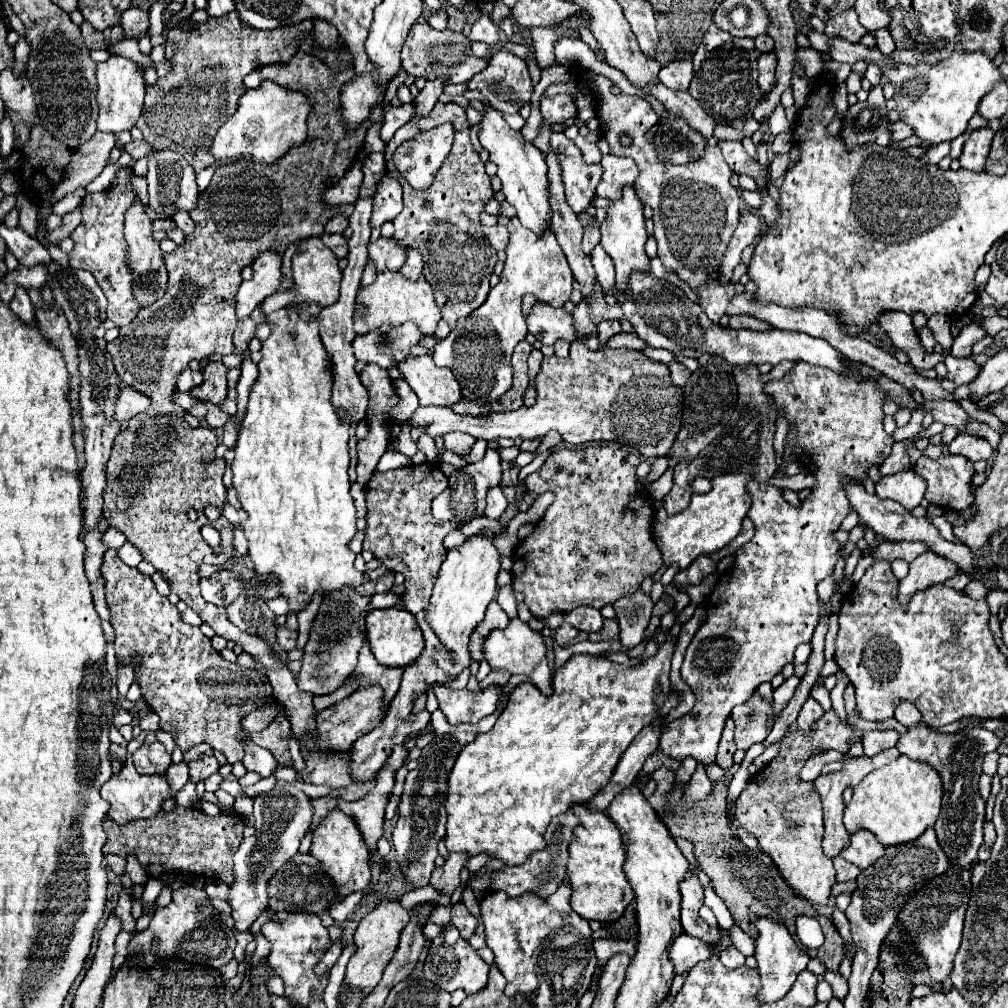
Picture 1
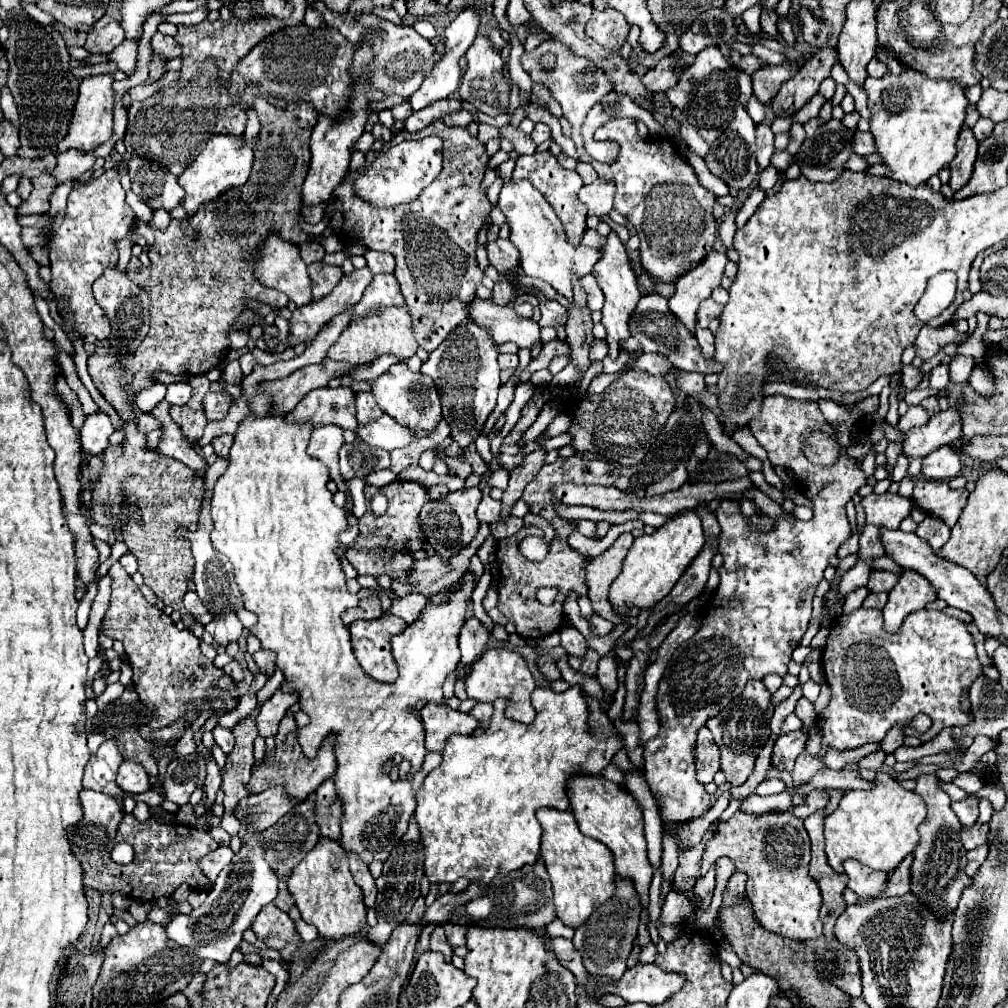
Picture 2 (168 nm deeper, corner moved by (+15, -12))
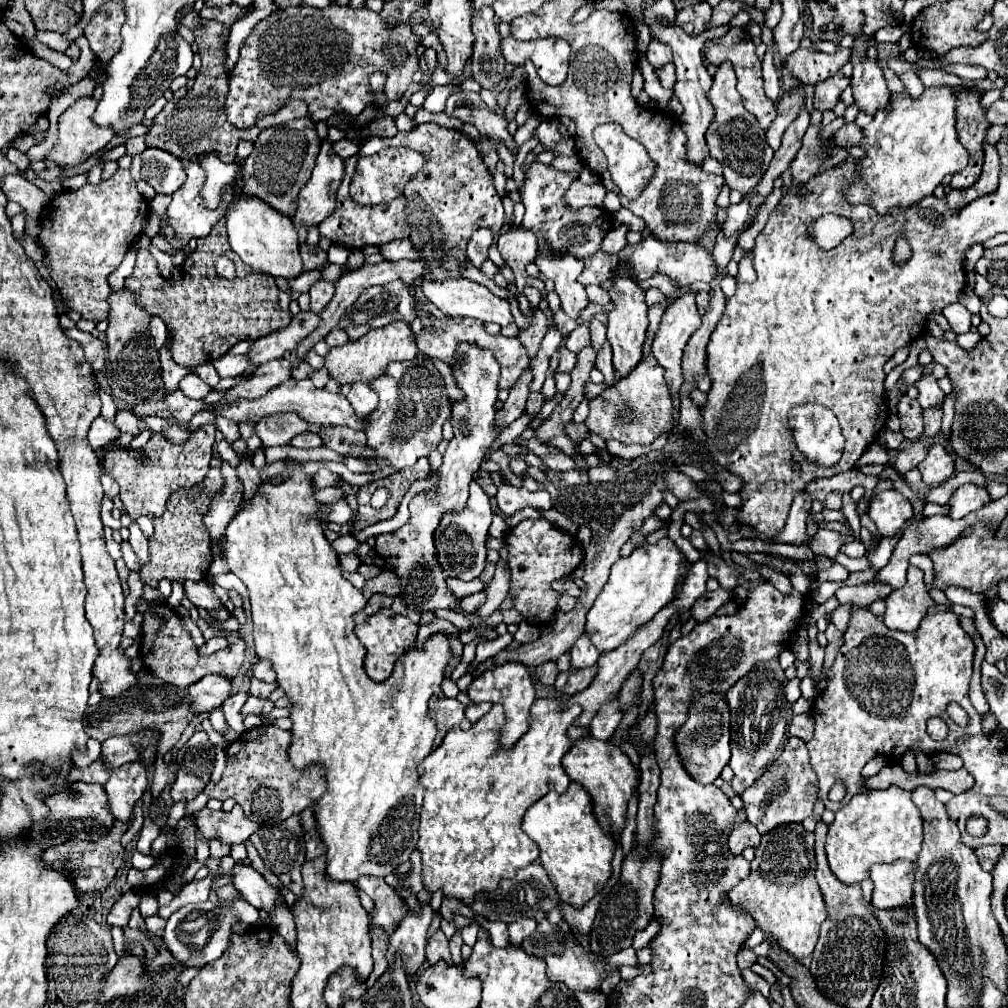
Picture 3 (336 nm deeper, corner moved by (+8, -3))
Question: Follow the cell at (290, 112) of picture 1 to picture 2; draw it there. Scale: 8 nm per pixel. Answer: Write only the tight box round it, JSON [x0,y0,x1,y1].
[178,134,258,216]

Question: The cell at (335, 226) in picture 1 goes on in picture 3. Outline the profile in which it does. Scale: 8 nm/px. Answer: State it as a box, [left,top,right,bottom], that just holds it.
[301,245,327,271]

